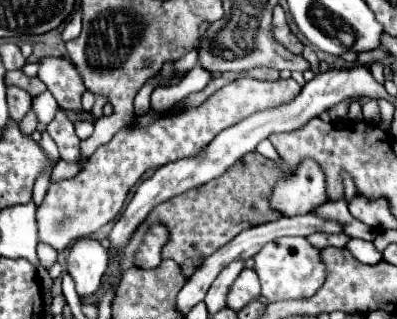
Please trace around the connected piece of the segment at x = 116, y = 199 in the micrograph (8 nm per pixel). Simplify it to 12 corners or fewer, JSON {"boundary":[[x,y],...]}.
{"boundary":[[243,75],[201,107],[117,131],[49,185],[39,241],[63,251],[117,217],[147,169],[289,103],[293,79]]}

